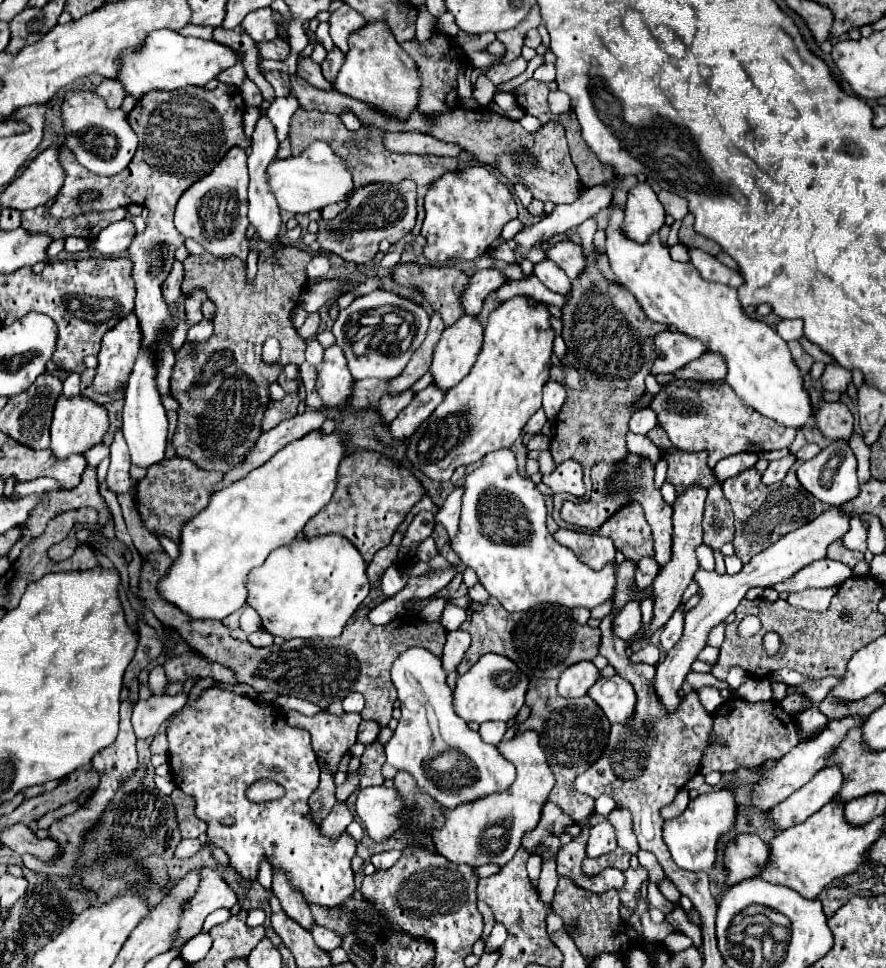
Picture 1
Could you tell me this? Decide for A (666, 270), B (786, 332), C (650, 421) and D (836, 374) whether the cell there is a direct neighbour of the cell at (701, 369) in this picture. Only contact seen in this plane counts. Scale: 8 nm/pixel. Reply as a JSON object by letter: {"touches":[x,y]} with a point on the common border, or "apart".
{"A":{"touches":[724,359]},"B":"apart","C":"apart","D":"apart"}

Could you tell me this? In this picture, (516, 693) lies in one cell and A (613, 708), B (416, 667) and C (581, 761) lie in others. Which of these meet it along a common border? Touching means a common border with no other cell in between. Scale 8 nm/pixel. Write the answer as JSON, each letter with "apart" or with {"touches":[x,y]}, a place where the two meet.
{"A":"apart","B":{"touches":[455,710]},"C":{"touches":[526,690]}}

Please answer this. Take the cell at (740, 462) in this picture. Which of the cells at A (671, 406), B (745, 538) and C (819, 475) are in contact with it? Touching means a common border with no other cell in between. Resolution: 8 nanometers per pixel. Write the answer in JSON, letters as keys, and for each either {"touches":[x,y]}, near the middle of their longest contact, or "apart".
{"A":{"touches":[732,455]},"B":{"touches":[739,473]},"C":"apart"}

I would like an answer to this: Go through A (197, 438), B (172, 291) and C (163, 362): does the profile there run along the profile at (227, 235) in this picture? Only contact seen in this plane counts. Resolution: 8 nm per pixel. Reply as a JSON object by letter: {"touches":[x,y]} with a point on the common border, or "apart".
{"A":{"touches":[220,258]},"B":"apart","C":{"touches":[194,183]}}

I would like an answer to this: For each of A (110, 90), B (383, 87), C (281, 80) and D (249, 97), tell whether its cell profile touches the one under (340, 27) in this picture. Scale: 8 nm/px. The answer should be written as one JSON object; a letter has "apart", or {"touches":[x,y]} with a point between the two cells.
{"A":"apart","B":{"touches":[350,36]},"C":"apart","D":"apart"}

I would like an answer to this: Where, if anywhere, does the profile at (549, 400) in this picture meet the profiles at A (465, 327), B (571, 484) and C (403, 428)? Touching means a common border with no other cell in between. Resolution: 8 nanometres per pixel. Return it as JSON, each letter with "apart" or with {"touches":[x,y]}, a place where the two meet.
{"A":"apart","B":"apart","C":"apart"}

